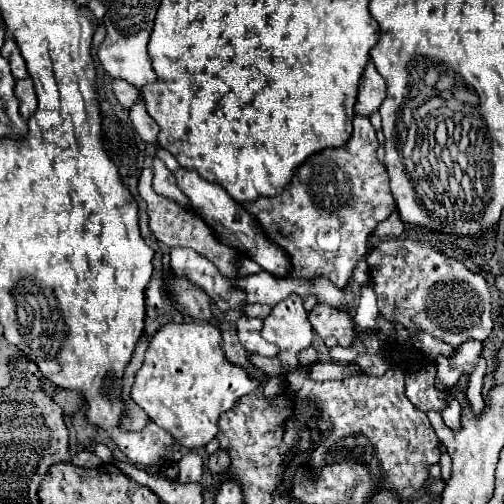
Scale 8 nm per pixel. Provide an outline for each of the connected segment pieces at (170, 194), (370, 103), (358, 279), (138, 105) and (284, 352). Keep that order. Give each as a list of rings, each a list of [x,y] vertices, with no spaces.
[[[155,158],[155,162],[153,162],[153,174],[155,174],[155,178],[153,178],[153,190],[157,194],[161,194],[161,196],[165,196],[169,200],[175,200],[183,208],[189,206],[189,200],[177,188],[177,182],[175,182],[173,172],[167,170],[167,166],[159,158]]]
[[[373,62],[367,64],[361,84],[359,84],[359,96],[355,104],[355,114],[359,116],[371,116],[379,110],[379,106],[385,100],[385,80],[373,66]]]
[[[367,255],[362,256],[353,270],[350,281],[354,281],[360,285],[366,284],[369,279],[369,267],[367,264]]]
[[[137,100],[131,108],[129,108],[129,118],[137,130],[137,134],[145,140],[145,142],[157,142],[157,124],[149,118],[147,110],[145,110],[145,102]]]
[[[289,296],[285,300],[281,300],[277,306],[273,306],[271,314],[263,320],[263,330],[261,330],[261,336],[275,344],[279,348],[279,354],[277,358],[281,360],[283,366],[299,366],[299,352],[309,348],[311,346],[311,336],[313,336],[313,328],[307,320],[307,312],[303,308],[303,298],[299,296]]]

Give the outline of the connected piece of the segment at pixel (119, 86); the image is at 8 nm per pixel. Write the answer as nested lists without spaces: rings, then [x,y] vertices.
[[[113,80],[113,94],[123,108],[129,108],[139,98],[139,90],[123,80]]]

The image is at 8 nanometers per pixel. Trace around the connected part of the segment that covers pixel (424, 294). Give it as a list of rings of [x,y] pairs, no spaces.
[[[385,238],[371,254],[375,254],[371,282],[377,294],[379,314],[385,320],[401,324],[409,336],[427,332],[439,340],[447,340],[453,348],[459,348],[467,340],[485,342],[491,336],[491,296],[481,274],[471,272],[463,262],[409,238]]]

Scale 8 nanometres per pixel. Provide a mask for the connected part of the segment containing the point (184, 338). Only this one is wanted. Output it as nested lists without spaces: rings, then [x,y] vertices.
[[[169,322],[157,330],[135,374],[131,398],[149,418],[169,430],[185,448],[201,448],[217,436],[219,416],[231,410],[237,400],[261,386],[245,368],[231,364],[221,348],[221,332],[211,322]]]

